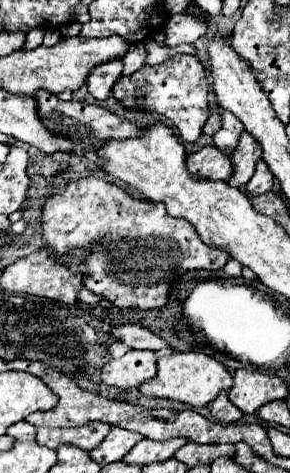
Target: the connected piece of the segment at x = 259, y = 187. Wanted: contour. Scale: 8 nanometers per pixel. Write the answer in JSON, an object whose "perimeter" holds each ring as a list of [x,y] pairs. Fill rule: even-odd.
{"perimeter":[[[258,161],[256,173],[254,173],[252,179],[246,183],[246,193],[248,193],[250,197],[268,193],[268,191],[272,189],[272,181],[274,181],[274,175],[270,173],[270,169],[268,169],[262,161]]]}

